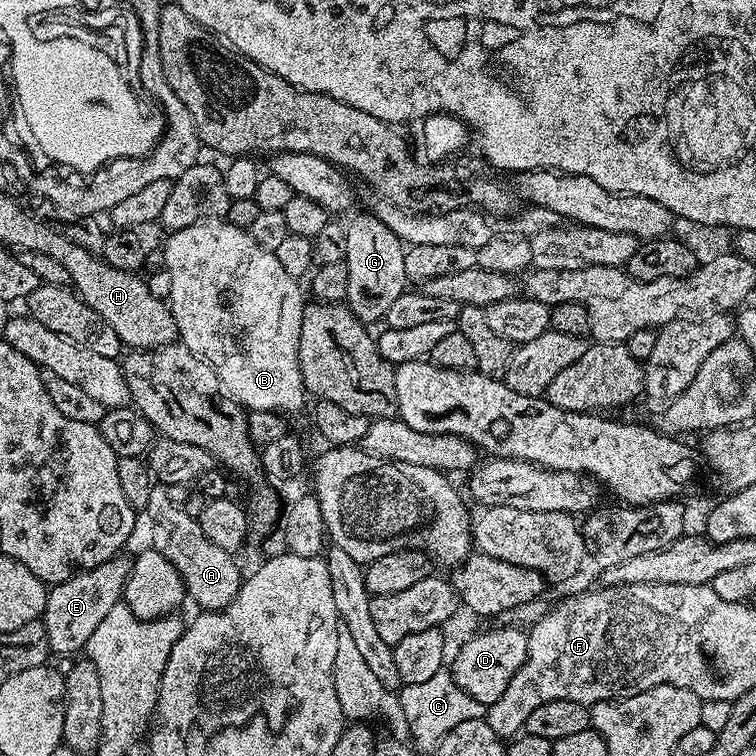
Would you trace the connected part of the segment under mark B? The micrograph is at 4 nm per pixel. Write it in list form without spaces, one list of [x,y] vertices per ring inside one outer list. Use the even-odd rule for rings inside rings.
[[[226,218],[199,220],[167,238],[162,244],[163,267],[171,275],[167,301],[176,319],[179,343],[215,368],[224,392],[245,409],[281,414],[300,409],[306,399],[298,362],[298,342],[306,307],[306,296],[304,300],[300,293],[301,281],[286,274],[273,249],[262,247],[249,229],[232,225]]]

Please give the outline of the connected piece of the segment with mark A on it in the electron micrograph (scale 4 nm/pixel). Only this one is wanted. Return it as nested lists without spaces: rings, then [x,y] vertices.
[[[154,486],[150,490],[150,502],[146,509],[146,515],[152,519],[152,540],[151,547],[157,552],[161,552],[163,556],[171,562],[174,570],[178,570],[180,581],[184,583],[184,591],[189,601],[193,600],[200,610],[215,610],[217,608],[225,608],[225,606],[233,600],[238,594],[242,583],[242,575],[240,576],[240,568],[236,565],[237,557],[226,550],[218,550],[218,546],[214,546],[206,534],[202,534],[202,526],[197,517],[191,516],[188,509],[170,502],[170,494],[167,487]]]

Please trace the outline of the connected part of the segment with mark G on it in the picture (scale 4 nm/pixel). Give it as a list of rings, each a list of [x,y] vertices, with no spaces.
[[[366,212],[347,223],[346,254],[347,294],[345,303],[365,324],[381,321],[391,303],[407,291],[408,275],[405,268],[403,241],[373,213]]]

